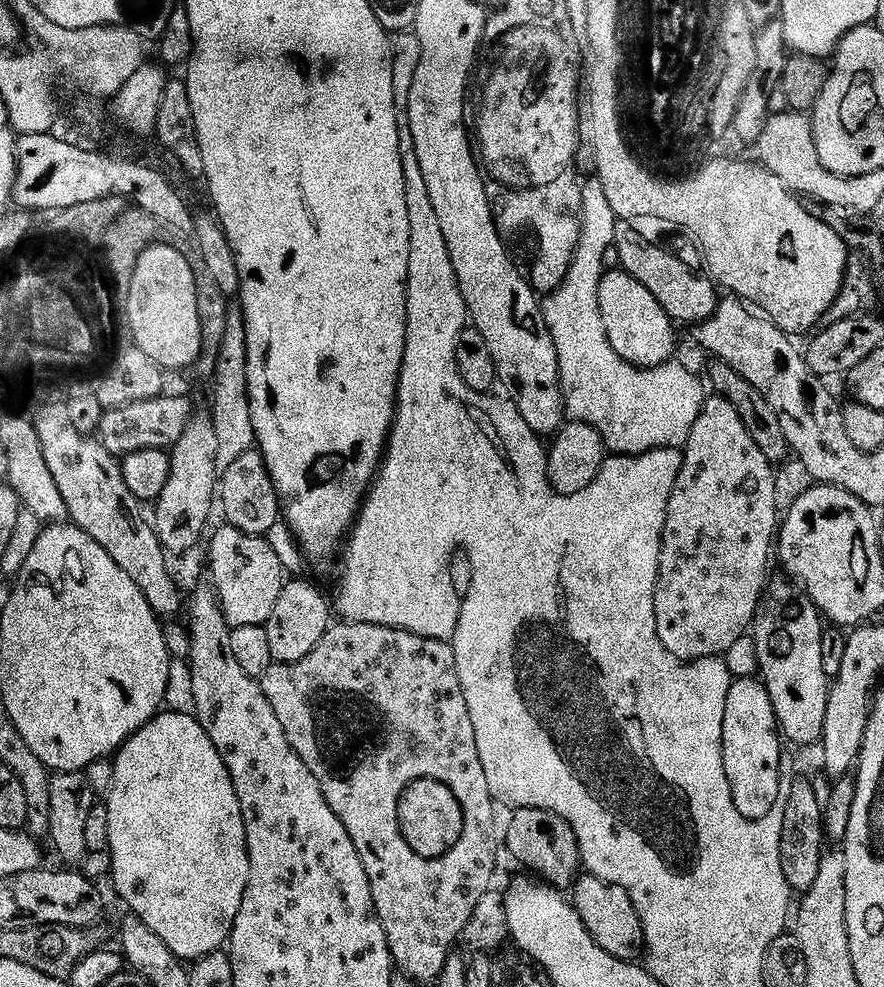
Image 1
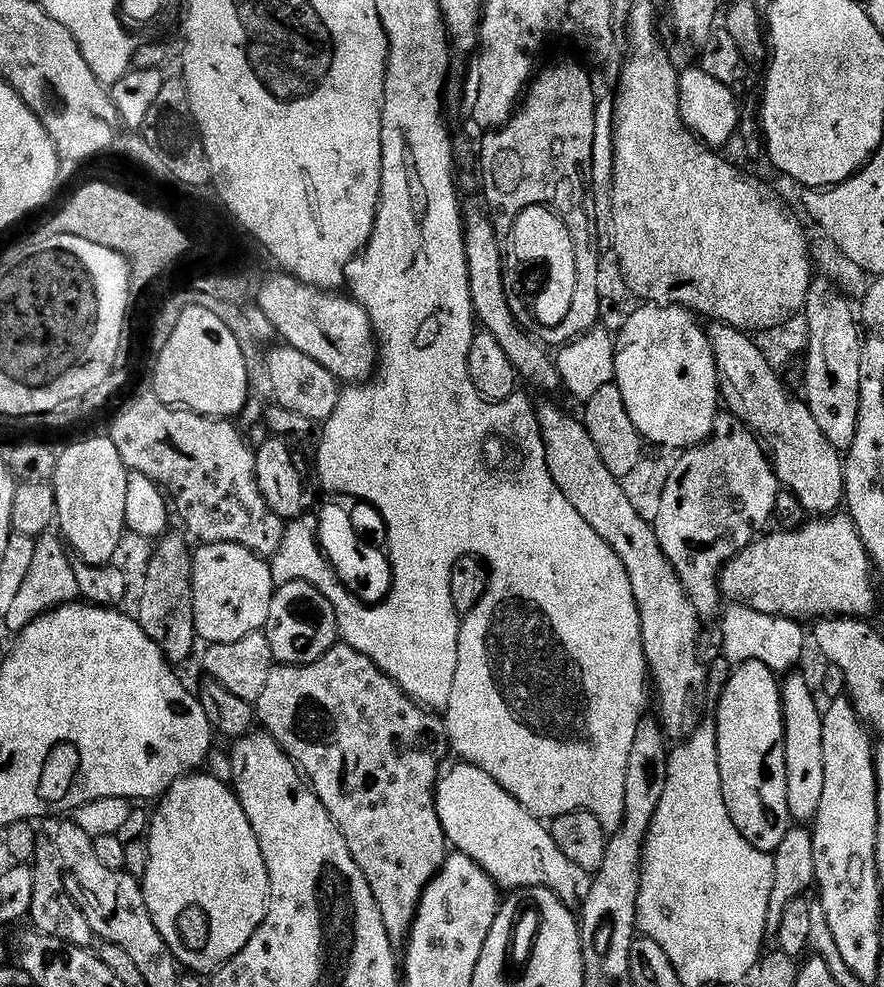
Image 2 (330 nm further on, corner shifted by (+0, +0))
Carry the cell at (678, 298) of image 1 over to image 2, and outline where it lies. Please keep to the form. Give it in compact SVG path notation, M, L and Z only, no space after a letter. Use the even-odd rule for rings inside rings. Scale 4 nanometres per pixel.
M715 322L707 325L708 341L714 350L714 358L720 375L720 399L723 407L754 433L756 439L764 446L768 459L781 485L802 502L805 513L813 517L831 516L841 511L844 504L844 462L841 449L835 448L822 434L814 414L810 414L807 403L799 395L791 396L779 371L766 362L765 355L756 345L755 339L747 332L729 331L720 328Z

